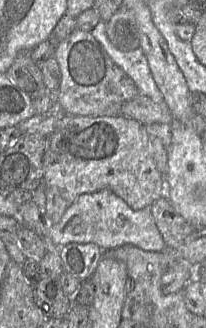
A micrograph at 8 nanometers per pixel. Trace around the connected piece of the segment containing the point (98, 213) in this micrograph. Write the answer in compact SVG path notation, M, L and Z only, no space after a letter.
M108 189L80 195L71 202L58 223L49 221L49 236L57 247L69 243L93 243L103 251L132 245L149 252L164 252L167 246L149 209L133 210Z

